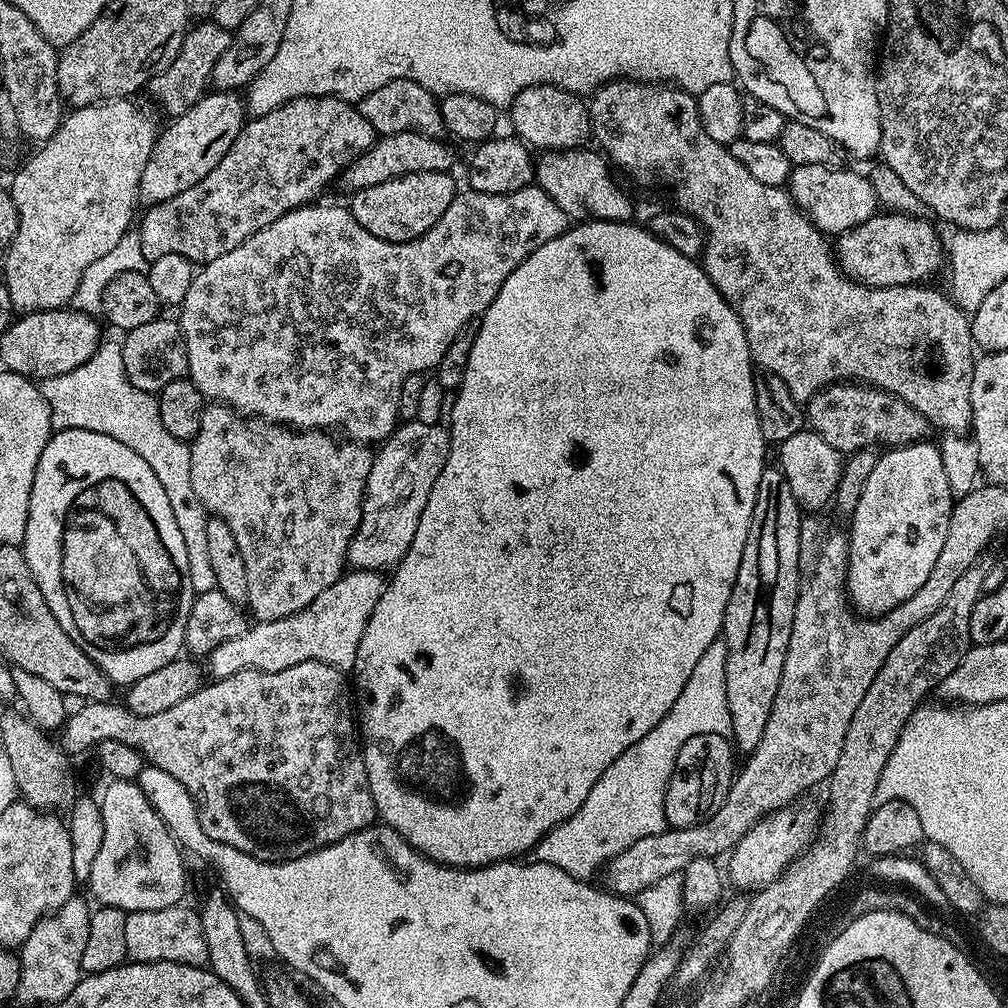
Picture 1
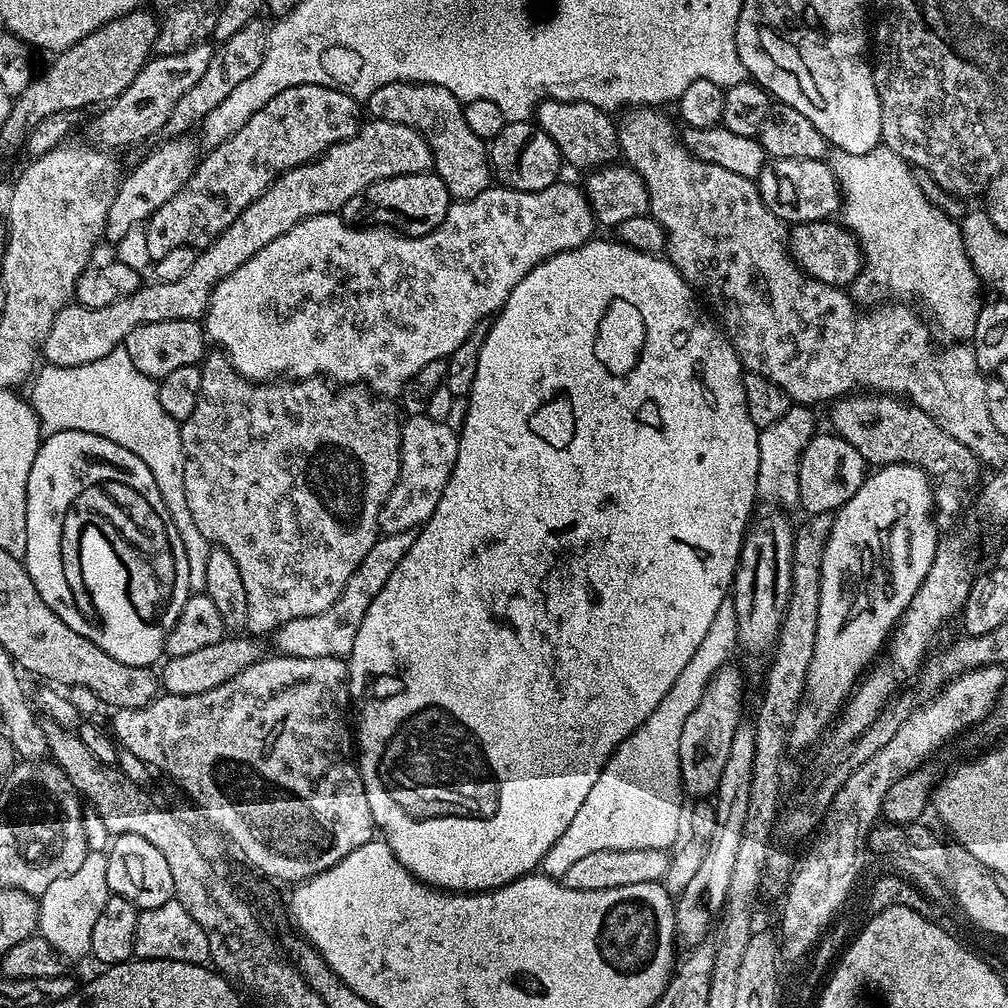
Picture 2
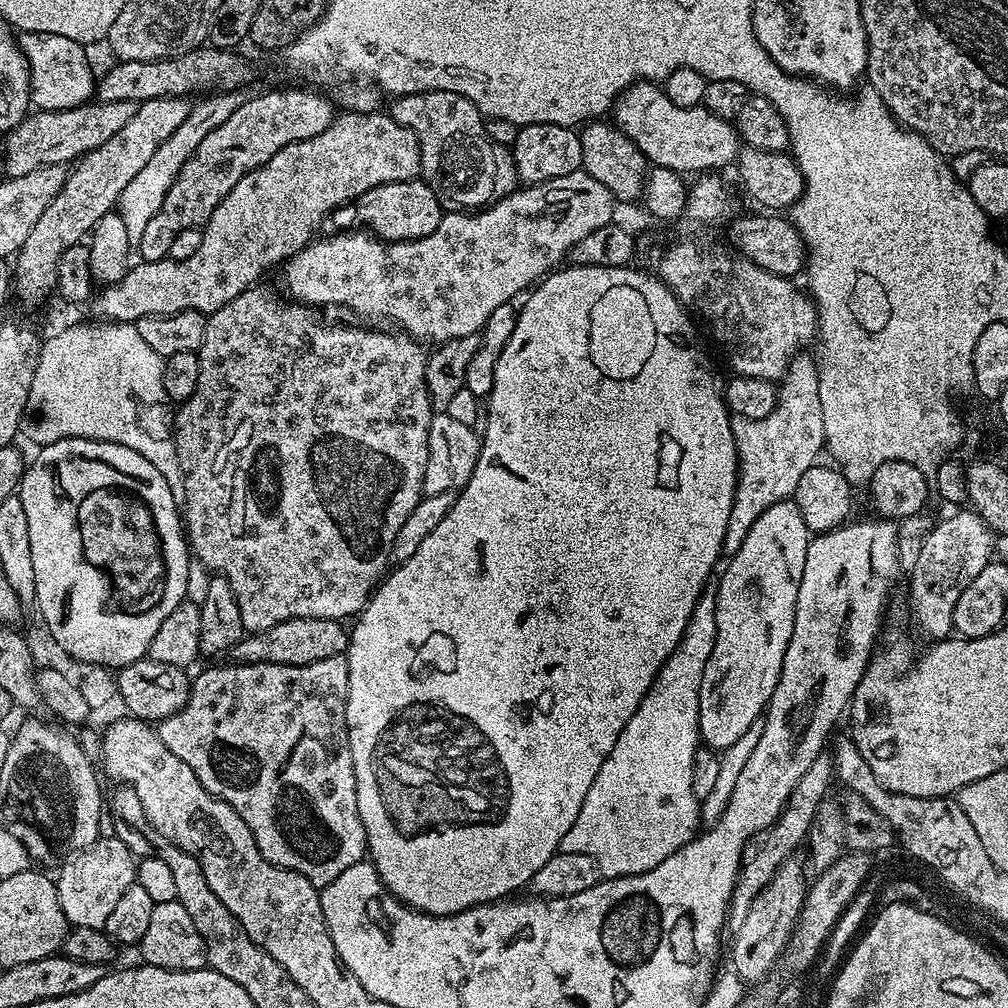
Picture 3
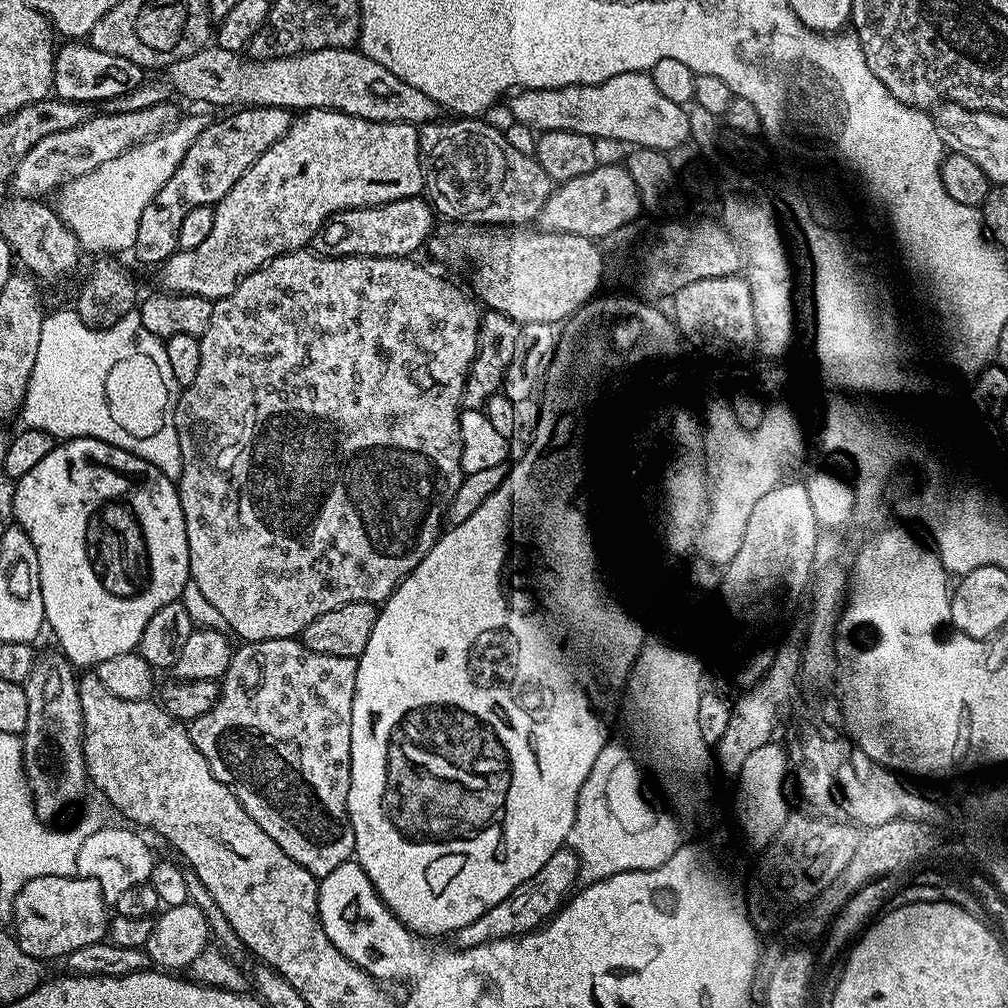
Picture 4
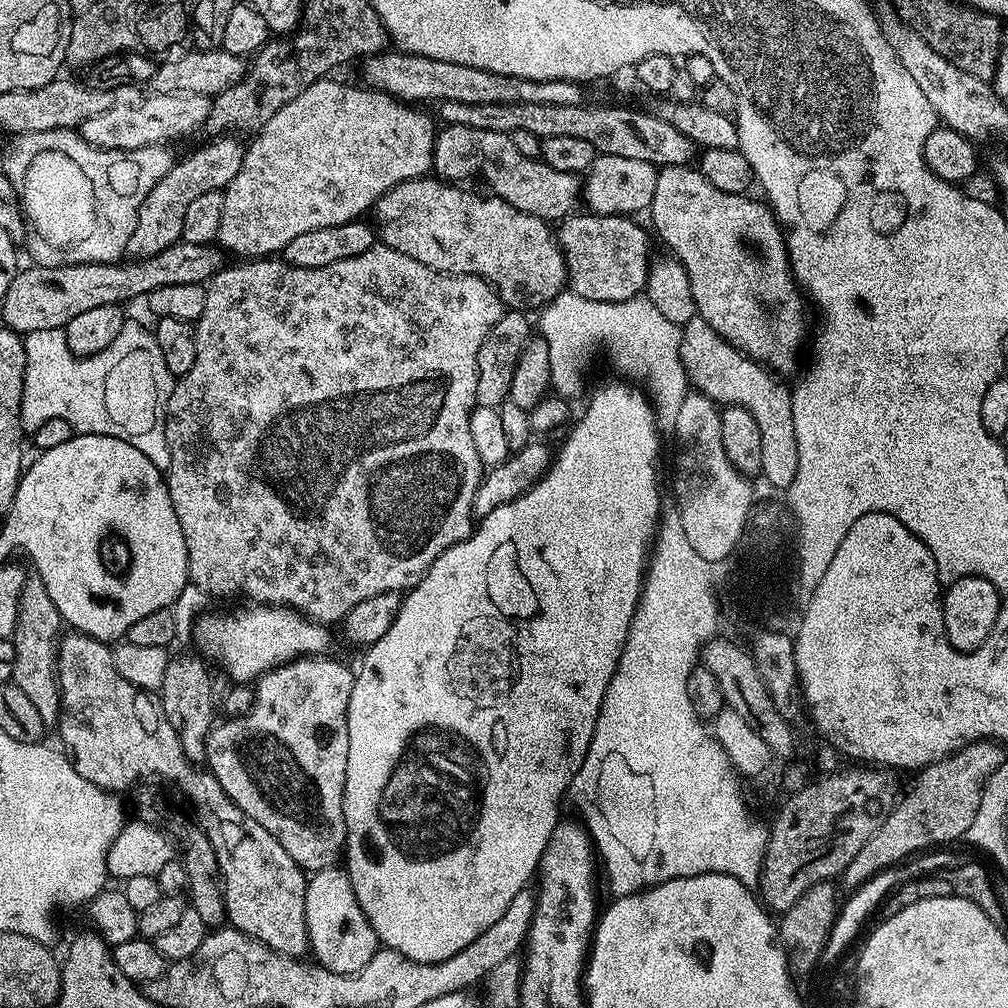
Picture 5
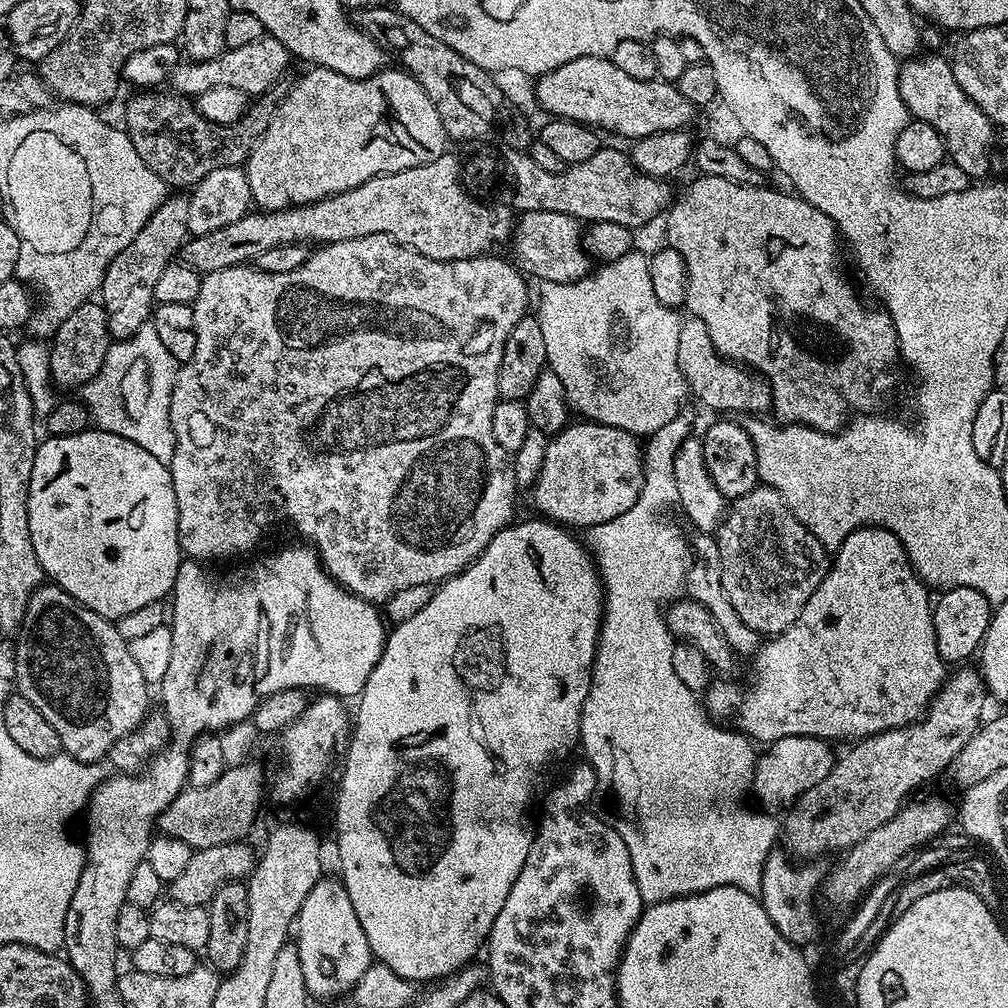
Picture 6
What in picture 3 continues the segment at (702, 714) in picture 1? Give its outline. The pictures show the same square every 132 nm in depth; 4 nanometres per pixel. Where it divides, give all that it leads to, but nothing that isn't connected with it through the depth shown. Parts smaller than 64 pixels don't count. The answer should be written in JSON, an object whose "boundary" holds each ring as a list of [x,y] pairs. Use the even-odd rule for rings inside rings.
{"boundary":[[[708,586],[694,606],[694,614],[686,626],[682,642],[660,667],[659,674],[642,698],[638,710],[634,710],[634,718],[630,718],[622,734],[618,734],[614,750],[606,754],[594,782],[590,782],[590,790],[586,790],[586,798],[582,802],[582,808],[578,810],[578,818],[574,818],[570,830],[566,830],[566,838],[562,838],[560,843],[562,852],[586,854],[594,858],[601,877],[637,876],[654,870],[654,866],[666,862],[670,854],[689,844],[697,835],[698,801],[692,793],[692,763],[701,743],[698,698],[702,686],[702,670],[706,670],[706,662],[710,662],[710,650],[714,650],[715,641],[716,589]]]}

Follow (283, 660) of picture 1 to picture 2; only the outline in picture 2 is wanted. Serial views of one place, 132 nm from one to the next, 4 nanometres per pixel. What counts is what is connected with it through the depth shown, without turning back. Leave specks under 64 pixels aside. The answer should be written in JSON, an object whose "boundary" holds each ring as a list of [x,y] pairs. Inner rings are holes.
{"boundary":[[[399,532],[389,536],[381,535],[370,546],[370,554],[362,558],[358,570],[350,574],[350,582],[338,594],[338,602],[330,606],[330,610],[322,610],[322,614],[314,614],[310,618],[294,618],[294,622],[286,622],[276,629],[274,639],[276,639],[275,651],[282,656],[297,656],[298,658],[330,658],[339,656],[347,658],[354,650],[354,638],[358,638],[358,626],[362,626],[362,618],[366,618],[366,610],[370,610],[370,602],[386,586],[390,574],[394,574],[394,569],[398,562],[414,546],[416,532]]]}

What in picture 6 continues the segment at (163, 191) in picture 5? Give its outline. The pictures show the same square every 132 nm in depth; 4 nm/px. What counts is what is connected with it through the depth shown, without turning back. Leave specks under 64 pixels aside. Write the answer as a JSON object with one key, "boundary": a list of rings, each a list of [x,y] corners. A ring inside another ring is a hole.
{"boundary":[[[169,195],[158,206],[158,210],[150,214],[146,226],[142,226],[142,230],[134,234],[134,242],[130,242],[130,246],[126,246],[122,254],[114,257],[104,271],[99,295],[104,305],[108,334],[113,341],[130,338],[143,324],[149,323],[154,307],[154,285],[158,283],[162,270],[166,270],[168,263],[177,259],[185,240],[189,239],[189,218],[188,196]]]}

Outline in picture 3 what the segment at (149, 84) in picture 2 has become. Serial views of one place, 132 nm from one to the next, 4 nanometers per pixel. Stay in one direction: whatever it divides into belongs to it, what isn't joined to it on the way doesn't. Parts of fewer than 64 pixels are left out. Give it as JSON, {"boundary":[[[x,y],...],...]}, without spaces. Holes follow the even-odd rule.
{"boundary":[[[89,102],[70,110],[33,111],[3,137],[5,173],[8,176],[21,176],[45,168],[48,164],[71,165],[85,152],[114,138],[114,134],[118,134],[118,130],[122,130],[122,126],[134,118],[136,106],[134,102]]]}

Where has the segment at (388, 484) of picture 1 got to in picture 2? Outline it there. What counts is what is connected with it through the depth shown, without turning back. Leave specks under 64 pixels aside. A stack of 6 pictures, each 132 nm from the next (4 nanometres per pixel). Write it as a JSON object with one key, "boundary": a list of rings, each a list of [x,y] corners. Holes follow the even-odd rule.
{"boundary":[[[424,414],[403,421],[400,430],[400,477],[380,511],[380,532],[383,535],[419,529],[422,516],[416,512],[427,514],[434,510],[442,490],[446,490],[446,482],[454,470],[460,445],[457,429],[452,427],[451,423],[433,424]],[[424,456],[432,460],[424,464]]]}

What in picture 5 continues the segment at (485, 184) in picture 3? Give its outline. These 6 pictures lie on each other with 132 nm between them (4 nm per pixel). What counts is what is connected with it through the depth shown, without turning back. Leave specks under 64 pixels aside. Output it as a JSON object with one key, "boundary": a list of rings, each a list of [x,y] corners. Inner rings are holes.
{"boundary":[[[457,124],[441,127],[436,133],[432,167],[435,175],[445,182],[464,182],[460,180],[468,180],[481,172],[485,182],[492,187],[491,195],[510,202],[510,206],[526,214],[534,214],[549,222],[560,222],[573,215],[577,211],[576,203],[579,205],[582,200],[582,180],[577,173],[554,170],[554,166],[546,166],[541,159],[526,158],[526,154],[522,154],[518,146],[514,146],[511,135],[507,132],[478,130],[474,126],[458,126]]]}

